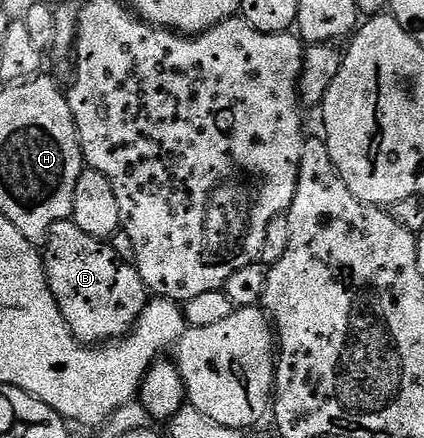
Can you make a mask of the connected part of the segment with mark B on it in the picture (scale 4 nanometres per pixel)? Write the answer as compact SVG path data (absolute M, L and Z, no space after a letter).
M72 220L51 224L43 257L51 296L55 296L63 320L81 342L104 344L125 337L151 301L136 265L120 258L108 241L87 236Z

